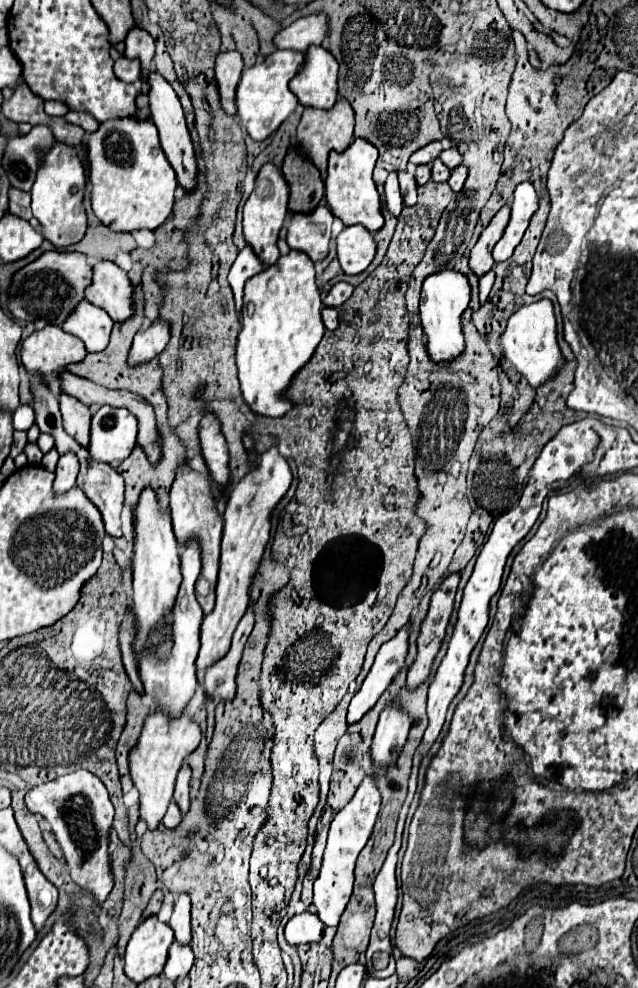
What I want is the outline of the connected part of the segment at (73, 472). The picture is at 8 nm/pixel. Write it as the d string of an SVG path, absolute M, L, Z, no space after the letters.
M64 454L58 460L56 466L56 480L54 480L54 494L66 494L70 488L76 486L76 476L78 476L78 458L76 454Z

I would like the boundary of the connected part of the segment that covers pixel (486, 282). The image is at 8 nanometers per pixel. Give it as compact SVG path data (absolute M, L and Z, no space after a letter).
M490 270L490 272L486 272L486 274L480 278L480 302L482 302L482 304L486 302L492 284L494 284L494 272Z

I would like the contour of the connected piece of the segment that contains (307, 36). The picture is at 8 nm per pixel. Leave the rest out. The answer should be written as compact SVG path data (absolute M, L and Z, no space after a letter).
M312 14L296 20L288 28L282 28L274 36L274 46L280 50L296 50L306 52L312 44L322 44L326 36L326 16L324 14Z

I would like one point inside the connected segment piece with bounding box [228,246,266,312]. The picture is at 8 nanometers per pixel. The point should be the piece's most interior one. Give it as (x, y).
(247, 264)

